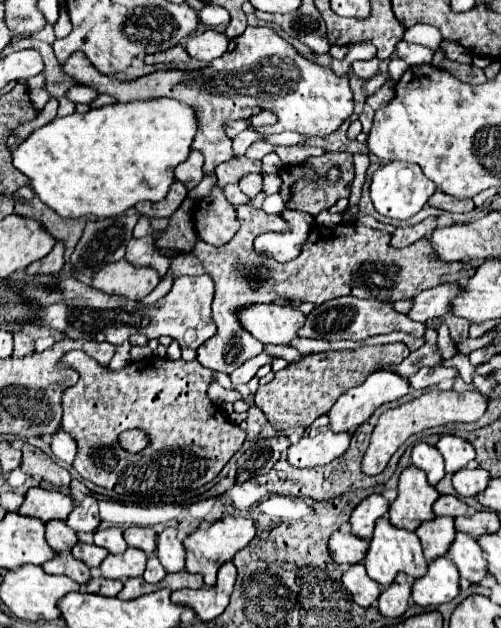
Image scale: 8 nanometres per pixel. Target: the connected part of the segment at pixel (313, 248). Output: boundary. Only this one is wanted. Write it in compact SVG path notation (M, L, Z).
M251 205L237 207L237 217L241 229L235 237L221 245L207 245L199 237L195 247L189 255L197 257L205 271L211 275L215 283L215 299L213 299L213 321L217 325L217 333L207 339L197 349L197 361L213 371L233 373L241 363L259 355L263 351L263 343L255 341L243 325L239 325L237 311L241 305L257 305L257 303L271 303L277 299L283 301L311 301L321 305L323 301L343 297L343 295L357 295L361 299L379 299L381 301L399 301L399 299L413 299L421 291L437 287L441 283L459 281L471 277L471 271L463 263L443 263L431 241L421 239L409 247L395 249L389 241L391 235L381 229L371 229L363 223L339 223L333 229L327 227L311 227L307 241L297 259L279 263L273 257L263 257L255 253L253 241L263 231L283 231L287 221L279 215L269 215L263 209L253 209Z

